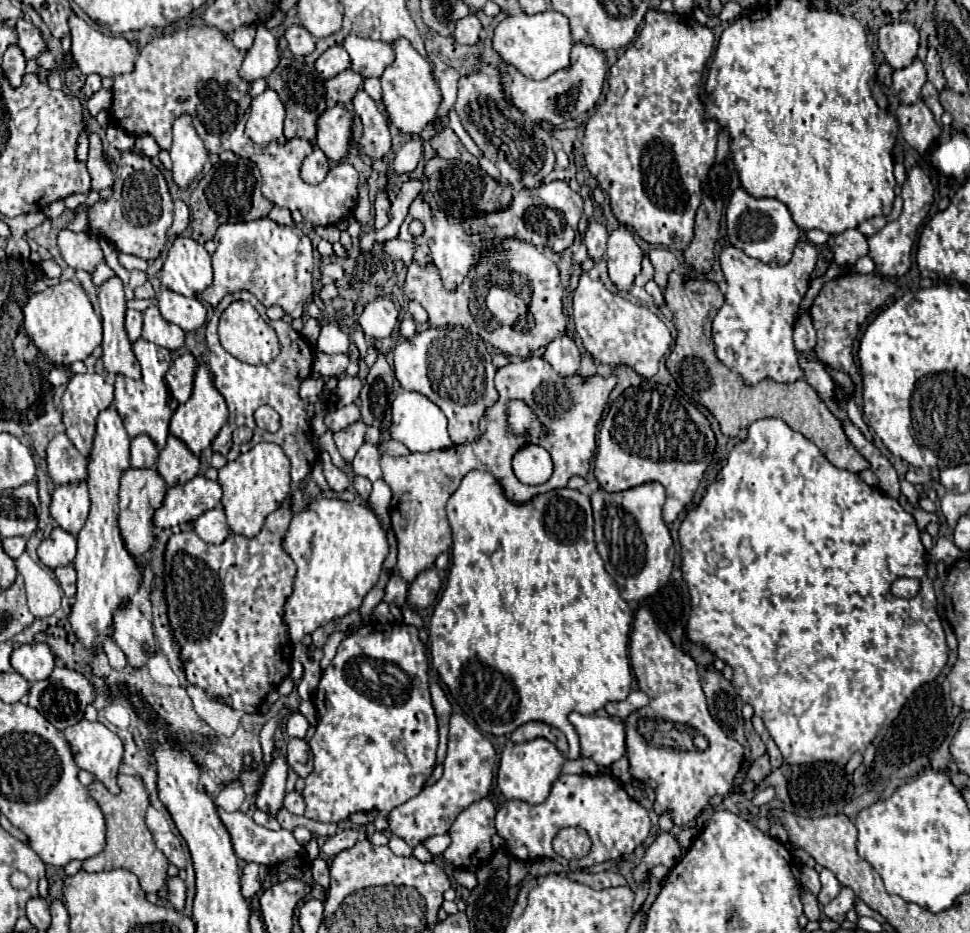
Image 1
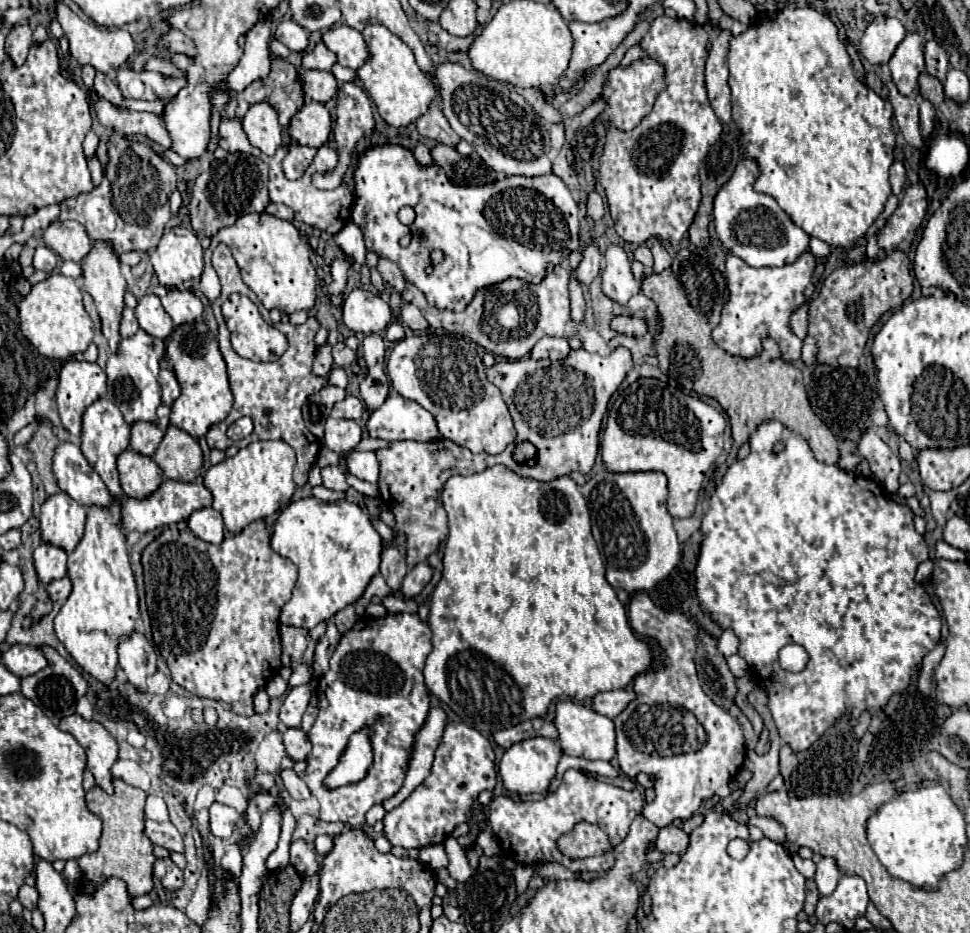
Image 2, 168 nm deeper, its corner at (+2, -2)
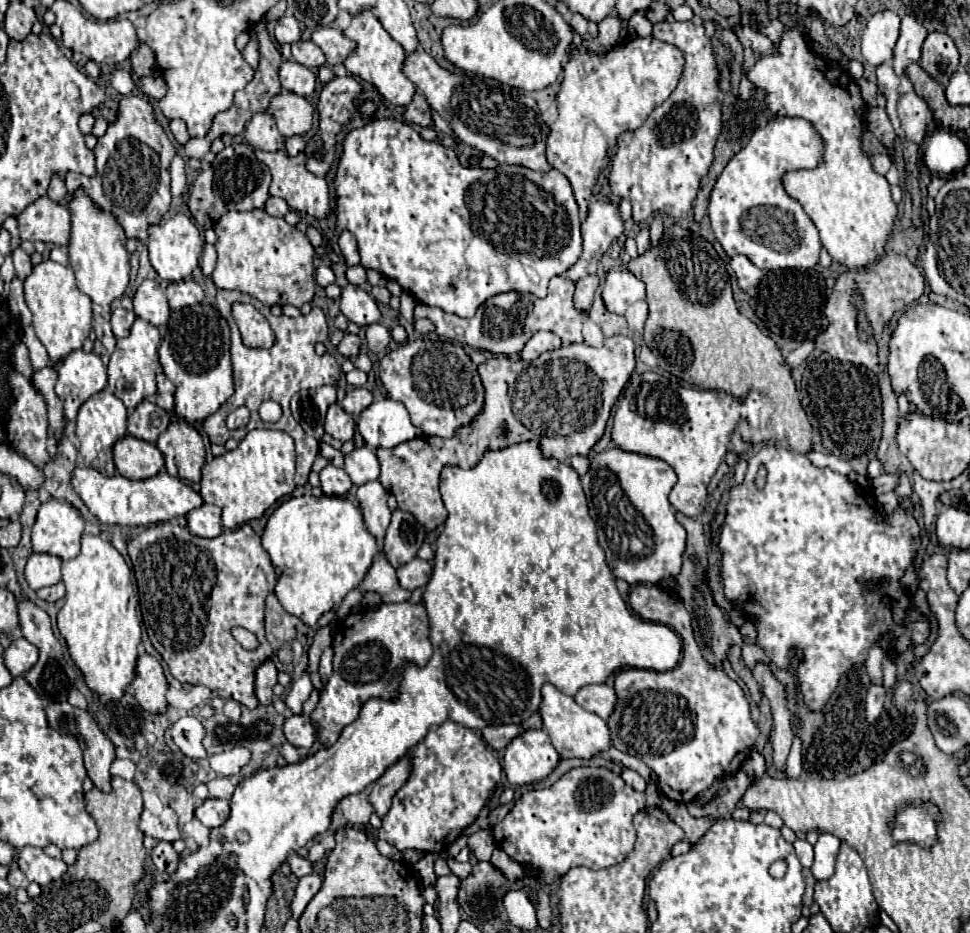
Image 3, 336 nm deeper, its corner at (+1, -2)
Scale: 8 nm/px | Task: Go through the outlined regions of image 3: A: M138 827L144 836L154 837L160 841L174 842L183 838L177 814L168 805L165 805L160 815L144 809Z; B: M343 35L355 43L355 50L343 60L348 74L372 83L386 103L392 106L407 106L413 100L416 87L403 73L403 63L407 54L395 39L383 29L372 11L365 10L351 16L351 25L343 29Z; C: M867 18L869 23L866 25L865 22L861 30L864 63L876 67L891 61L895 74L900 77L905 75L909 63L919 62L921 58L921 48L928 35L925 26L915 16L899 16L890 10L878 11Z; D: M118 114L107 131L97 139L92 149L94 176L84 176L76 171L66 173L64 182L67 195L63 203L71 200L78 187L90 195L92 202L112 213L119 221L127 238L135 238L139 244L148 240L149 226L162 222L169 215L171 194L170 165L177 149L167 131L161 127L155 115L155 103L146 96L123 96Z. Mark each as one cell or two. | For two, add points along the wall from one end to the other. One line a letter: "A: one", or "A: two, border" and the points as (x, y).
A: one
B: one
C: two, border (900, 16), (899, 33), (894, 44), (891, 60)
D: one

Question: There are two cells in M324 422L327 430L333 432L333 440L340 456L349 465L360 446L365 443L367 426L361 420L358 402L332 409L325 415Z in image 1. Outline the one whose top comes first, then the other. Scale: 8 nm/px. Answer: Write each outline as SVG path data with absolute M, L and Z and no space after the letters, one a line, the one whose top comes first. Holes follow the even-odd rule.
M352 402L351 405L341 406L341 408L332 409L325 415L324 422L327 430L335 432L346 429L348 425L361 420L361 412L358 402Z
M359 420L356 421L356 423L352 423L352 425L348 425L346 429L333 432L333 440L336 448L338 448L340 456L343 457L347 465L352 463L356 452L360 449L360 446L365 443L364 435L366 427L366 424L364 424L362 420Z

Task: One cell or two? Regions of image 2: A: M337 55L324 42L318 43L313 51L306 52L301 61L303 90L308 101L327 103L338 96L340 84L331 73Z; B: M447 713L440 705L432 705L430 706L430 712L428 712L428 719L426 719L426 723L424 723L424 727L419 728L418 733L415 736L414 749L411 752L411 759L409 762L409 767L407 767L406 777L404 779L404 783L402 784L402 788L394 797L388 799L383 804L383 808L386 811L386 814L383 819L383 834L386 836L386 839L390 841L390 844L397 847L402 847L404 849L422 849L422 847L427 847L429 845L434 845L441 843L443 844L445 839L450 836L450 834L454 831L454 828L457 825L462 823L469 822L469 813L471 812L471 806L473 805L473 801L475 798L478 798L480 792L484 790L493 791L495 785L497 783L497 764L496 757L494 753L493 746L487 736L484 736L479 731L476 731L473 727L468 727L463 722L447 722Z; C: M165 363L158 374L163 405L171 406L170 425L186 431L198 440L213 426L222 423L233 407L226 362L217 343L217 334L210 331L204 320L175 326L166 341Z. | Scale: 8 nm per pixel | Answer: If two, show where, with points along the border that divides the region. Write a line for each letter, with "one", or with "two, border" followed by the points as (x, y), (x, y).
A: two, border (302, 71), (305, 69), (330, 71)
B: two, border (447, 722), (442, 731), (441, 741), (435, 749), (429, 773), (404, 800), (386, 812)
C: two, border (165, 364), (173, 371), (180, 389), (179, 395), (171, 403), (171, 406)

